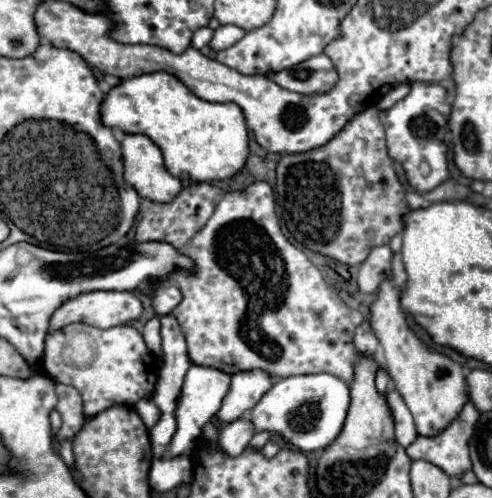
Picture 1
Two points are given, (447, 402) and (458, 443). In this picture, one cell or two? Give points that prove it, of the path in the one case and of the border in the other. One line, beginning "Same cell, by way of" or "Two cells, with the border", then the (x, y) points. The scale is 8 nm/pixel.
Two cells, with the border (418, 435), (435, 437), (438, 433), (444, 431), (456, 419), (457, 414), (461, 413), (465, 402), (469, 400)

